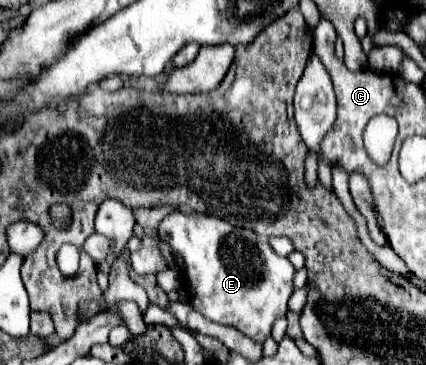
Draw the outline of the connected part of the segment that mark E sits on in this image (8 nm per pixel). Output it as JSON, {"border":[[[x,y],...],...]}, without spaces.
{"border":[[[172,212],[160,222],[158,234],[164,242],[168,242],[184,256],[184,288],[188,292],[188,298],[192,298],[192,306],[202,316],[216,324],[234,326],[236,330],[258,342],[264,342],[270,336],[274,320],[286,314],[288,298],[294,292],[296,268],[288,258],[278,256],[266,240],[256,236],[256,232],[232,226],[230,222],[214,216],[188,216],[182,212]]]}

